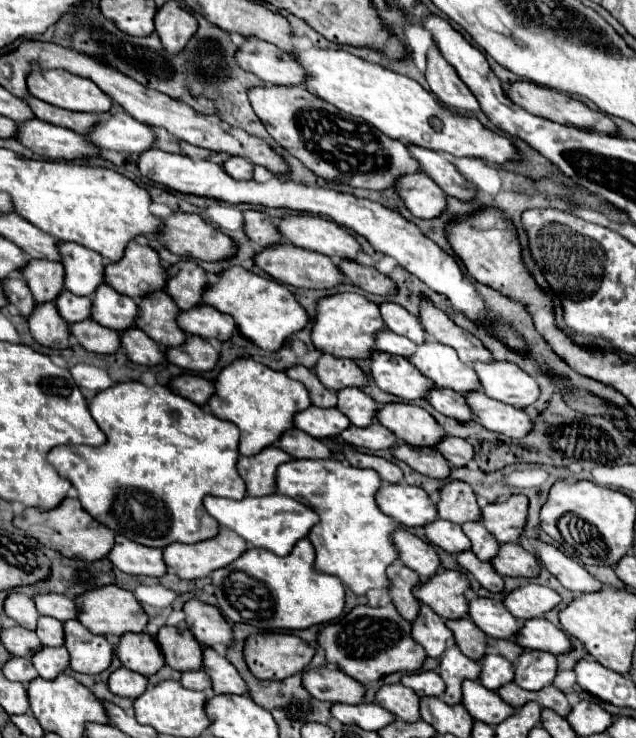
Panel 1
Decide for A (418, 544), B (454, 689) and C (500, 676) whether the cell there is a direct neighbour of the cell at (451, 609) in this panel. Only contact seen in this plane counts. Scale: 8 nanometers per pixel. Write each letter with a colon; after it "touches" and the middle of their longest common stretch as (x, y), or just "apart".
A: touches (432, 575)
B: apart
C: apart

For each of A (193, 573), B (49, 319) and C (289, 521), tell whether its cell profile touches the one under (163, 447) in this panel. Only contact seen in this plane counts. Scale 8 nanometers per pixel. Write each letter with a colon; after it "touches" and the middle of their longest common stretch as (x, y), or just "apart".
A: touches (193, 543)
B: apart
C: touches (218, 496)

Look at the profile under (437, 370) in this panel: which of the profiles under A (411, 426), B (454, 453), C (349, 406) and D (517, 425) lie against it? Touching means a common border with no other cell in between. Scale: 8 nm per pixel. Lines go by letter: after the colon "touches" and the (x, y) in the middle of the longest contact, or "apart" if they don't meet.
A: apart
B: apart
C: apart
D: touches (473, 392)

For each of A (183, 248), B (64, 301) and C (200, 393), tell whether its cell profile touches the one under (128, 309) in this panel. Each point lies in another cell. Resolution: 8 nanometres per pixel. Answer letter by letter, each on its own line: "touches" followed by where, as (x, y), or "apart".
A: apart
B: touches (92, 307)
C: apart

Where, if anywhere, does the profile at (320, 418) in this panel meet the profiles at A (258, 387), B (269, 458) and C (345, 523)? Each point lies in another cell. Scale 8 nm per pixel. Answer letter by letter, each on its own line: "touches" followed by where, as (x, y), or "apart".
A: touches (297, 413)
B: apart
C: apart

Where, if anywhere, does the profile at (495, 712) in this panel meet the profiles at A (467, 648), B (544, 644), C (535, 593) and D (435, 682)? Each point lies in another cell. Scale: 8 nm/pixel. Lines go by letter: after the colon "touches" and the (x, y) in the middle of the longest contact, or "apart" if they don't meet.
A: apart
B: apart
C: apart
D: apart

